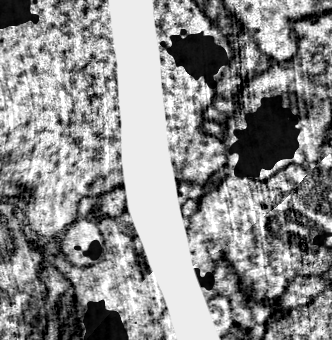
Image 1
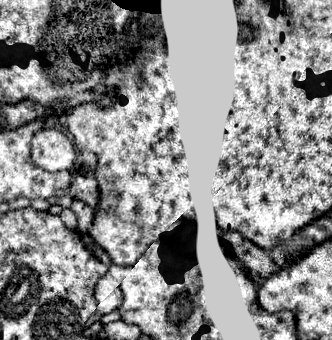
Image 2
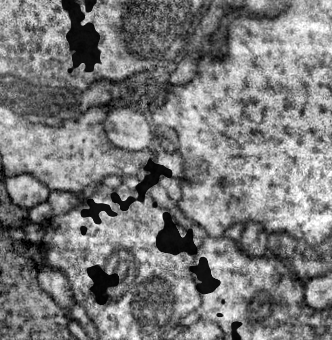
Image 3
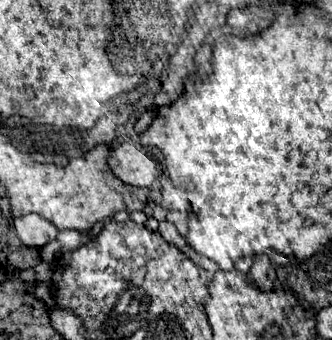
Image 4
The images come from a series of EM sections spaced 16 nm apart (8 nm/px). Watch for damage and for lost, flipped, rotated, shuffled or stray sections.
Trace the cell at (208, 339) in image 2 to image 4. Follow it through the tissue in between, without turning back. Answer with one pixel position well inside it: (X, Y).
(270, 333)

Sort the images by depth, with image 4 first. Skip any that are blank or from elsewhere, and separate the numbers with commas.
4, 3, 2, 1

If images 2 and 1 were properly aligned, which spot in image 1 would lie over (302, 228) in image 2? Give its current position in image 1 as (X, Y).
(209, 20)

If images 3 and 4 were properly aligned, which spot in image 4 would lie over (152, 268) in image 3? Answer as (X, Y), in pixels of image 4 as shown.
(163, 302)

